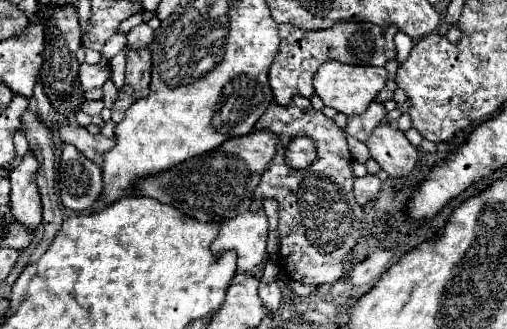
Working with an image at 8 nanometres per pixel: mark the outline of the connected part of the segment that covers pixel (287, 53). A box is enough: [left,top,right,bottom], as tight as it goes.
[270,23,398,105]

